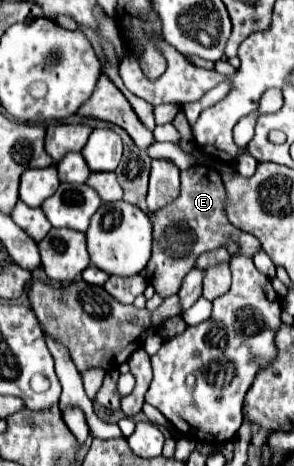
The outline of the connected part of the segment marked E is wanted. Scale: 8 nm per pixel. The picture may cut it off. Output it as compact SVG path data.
M191 166L189 170L181 172L179 198L167 208L163 208L161 212L155 212L155 216L151 216L153 256L145 268L145 278L153 284L157 294L153 294L153 298L147 300L149 310L155 310L163 298L179 292L183 276L195 266L195 260L199 254L203 254L205 250L226 247L227 239L233 234L234 240L240 246L237 255L254 256L262 249L257 238L236 229L229 223L225 216L225 204L227 204L227 192L217 170L207 166Z

